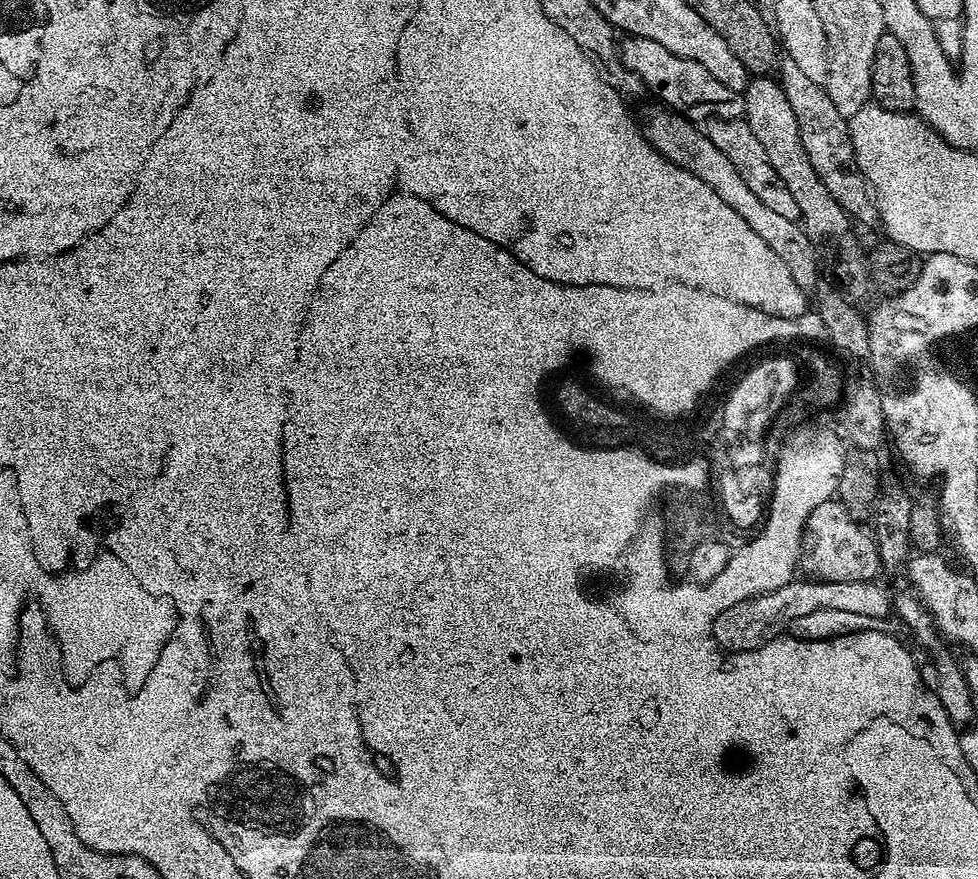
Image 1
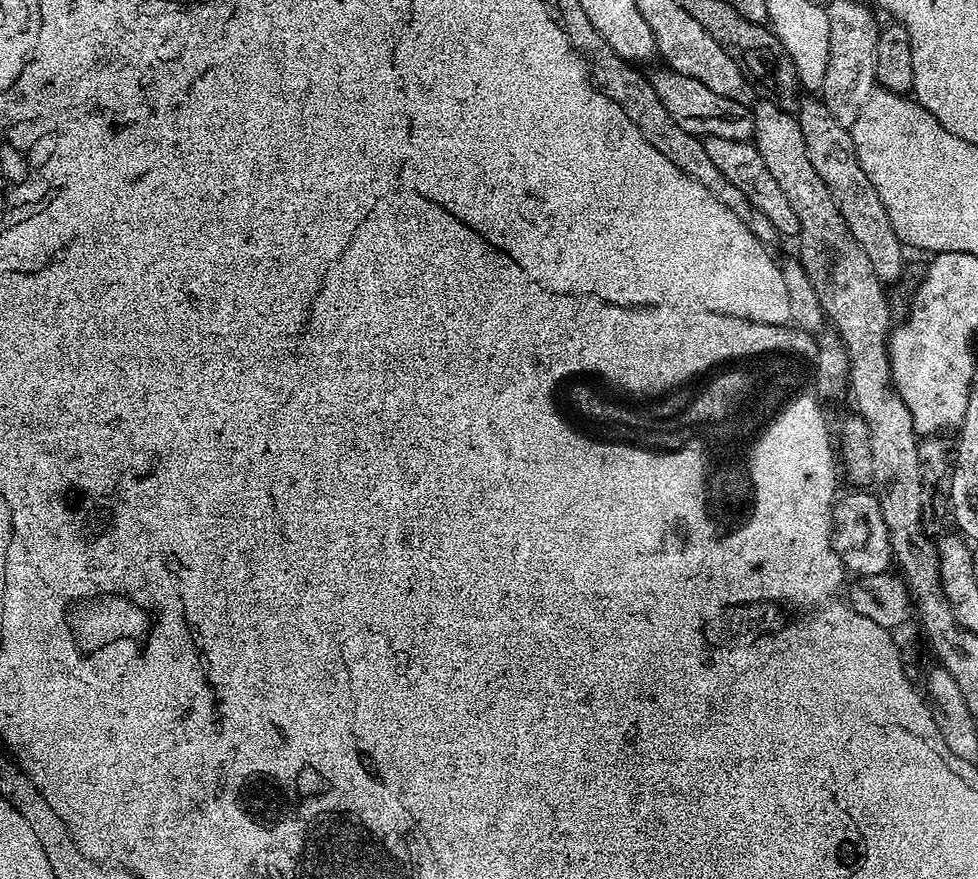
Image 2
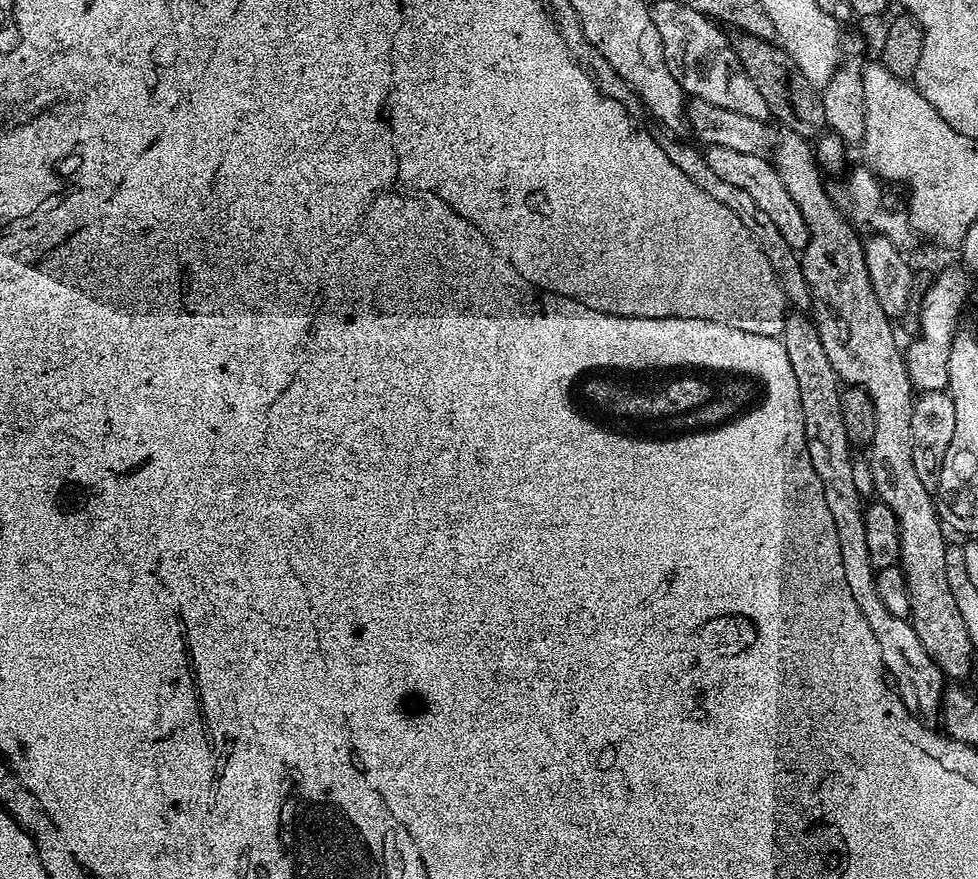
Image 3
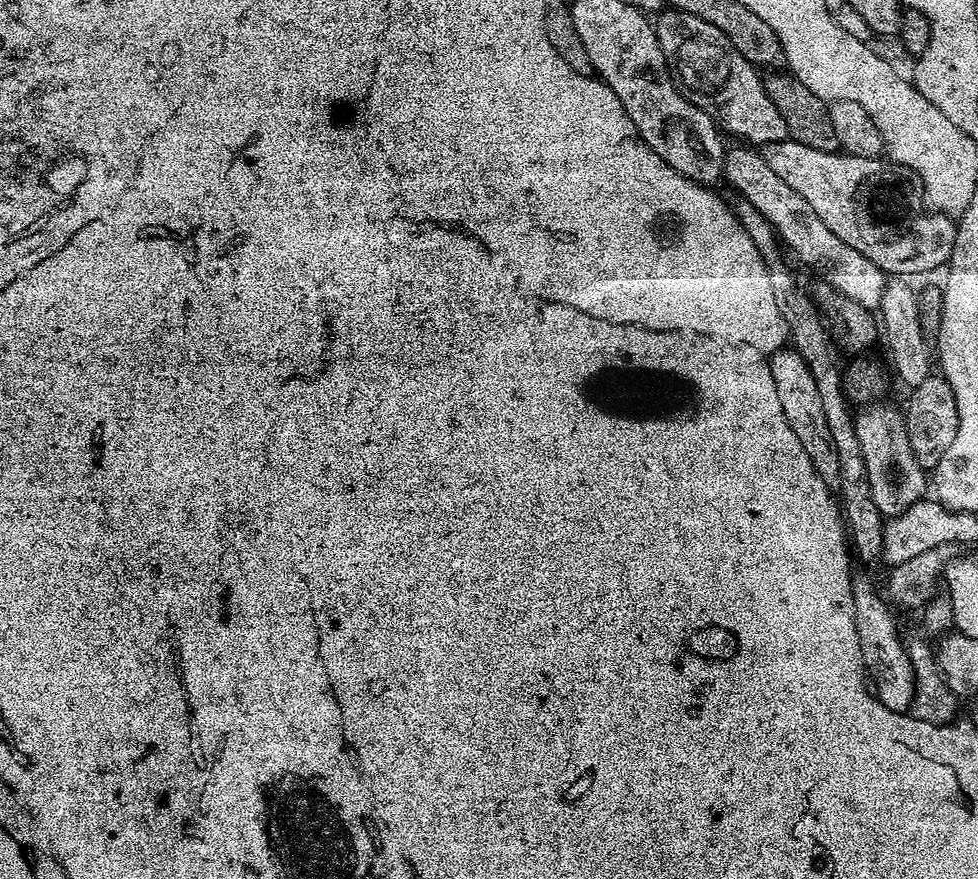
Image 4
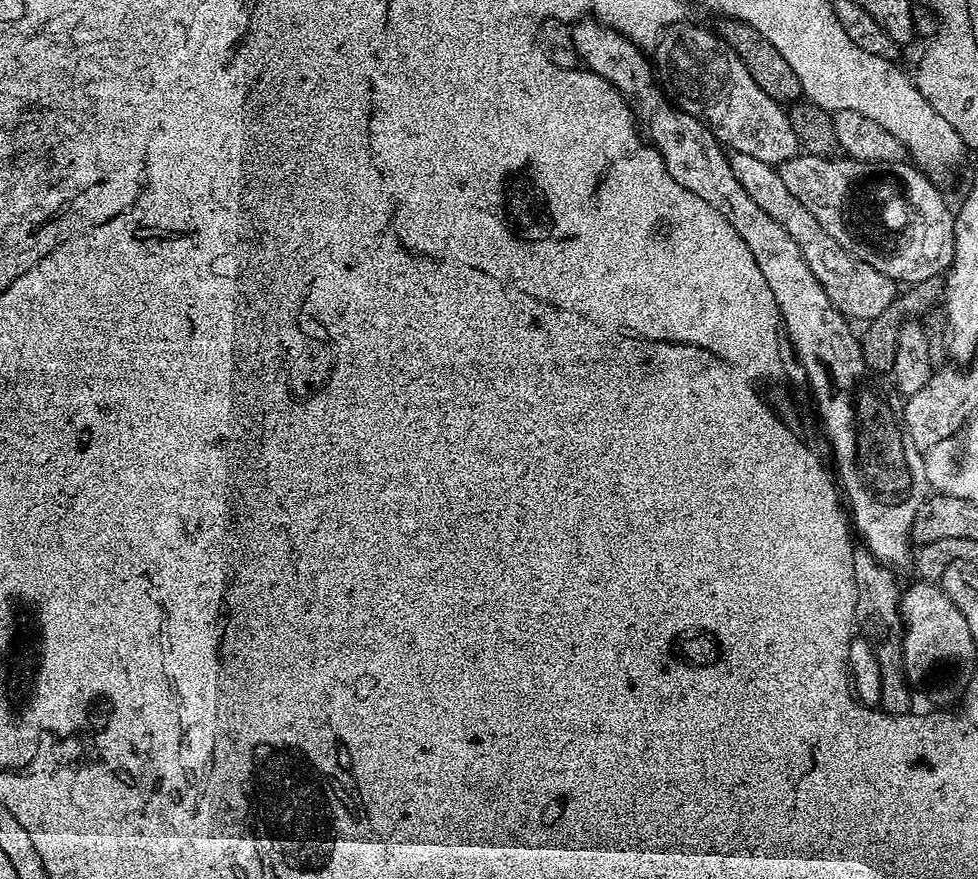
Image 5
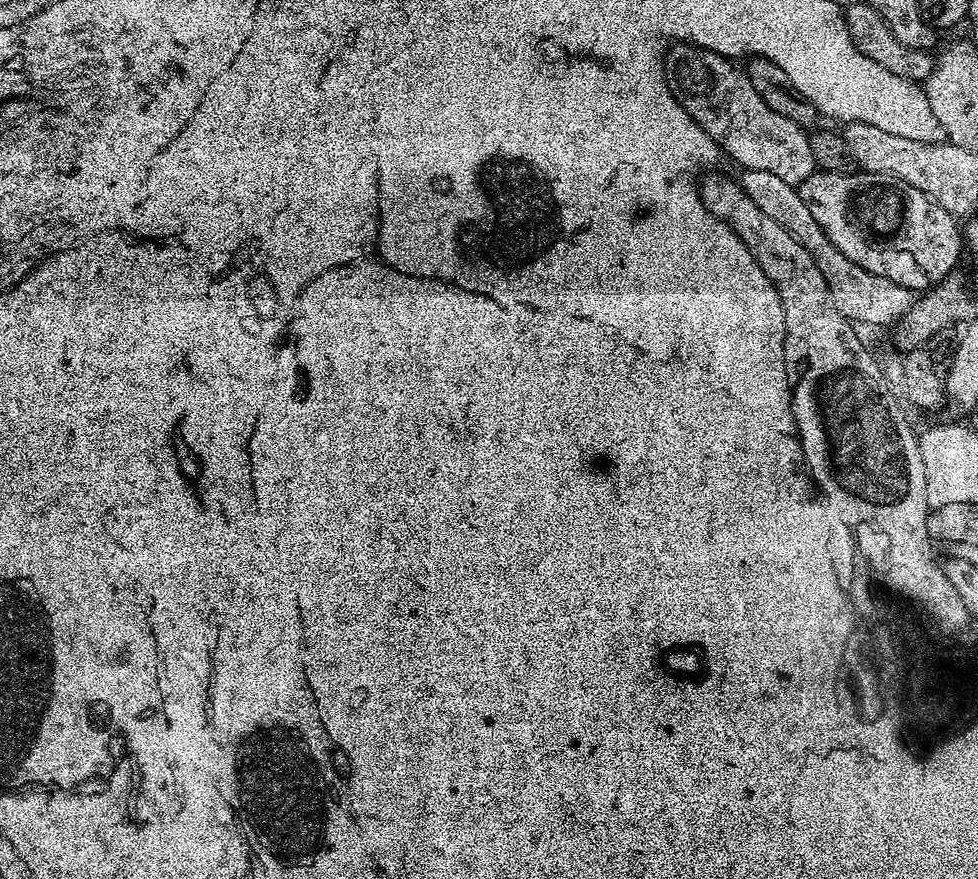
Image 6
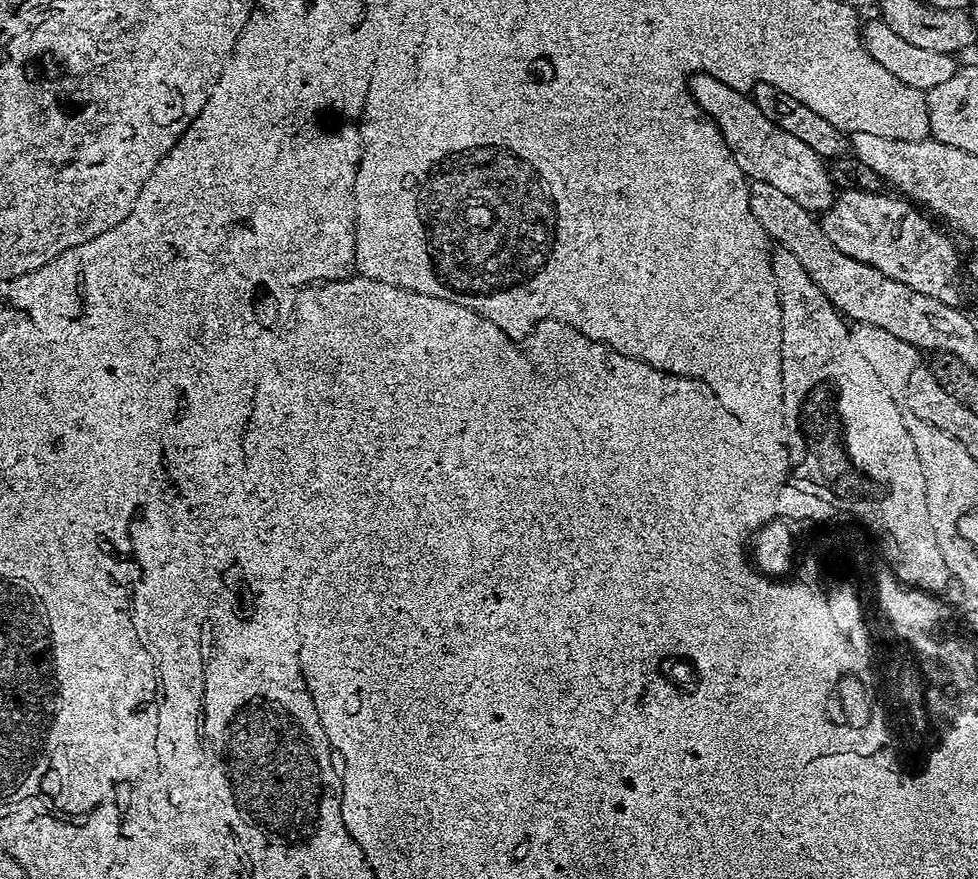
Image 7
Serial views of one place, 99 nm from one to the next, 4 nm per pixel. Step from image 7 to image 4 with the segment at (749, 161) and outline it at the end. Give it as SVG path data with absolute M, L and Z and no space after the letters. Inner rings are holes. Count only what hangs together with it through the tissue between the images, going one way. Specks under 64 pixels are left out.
M664 10L655 17L654 27L668 73L676 81L677 88L686 99L694 102L694 106L710 114L717 128L729 137L737 136L740 139L737 141L748 146L763 146L789 139L786 121L782 114L778 114L778 106L770 102L770 94L766 94L757 65L742 58L718 26L710 26L710 22L694 18L694 14Z

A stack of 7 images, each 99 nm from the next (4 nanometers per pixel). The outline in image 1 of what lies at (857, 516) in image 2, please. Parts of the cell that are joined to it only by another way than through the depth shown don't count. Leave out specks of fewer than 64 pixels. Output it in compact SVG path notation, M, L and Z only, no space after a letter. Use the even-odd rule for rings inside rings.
M836 498L822 502L810 510L800 543L799 571L814 580L830 582L866 582L881 575L878 545L873 533L847 513Z

